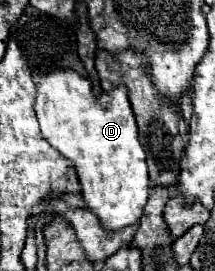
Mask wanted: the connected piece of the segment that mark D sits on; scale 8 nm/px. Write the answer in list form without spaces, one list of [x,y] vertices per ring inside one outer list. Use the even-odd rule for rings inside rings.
[[[54,68],[38,80],[34,110],[46,140],[74,162],[86,206],[102,218],[102,226],[120,230],[136,224],[148,200],[150,178],[126,86],[118,84],[110,92],[94,94],[90,78],[68,68]]]

